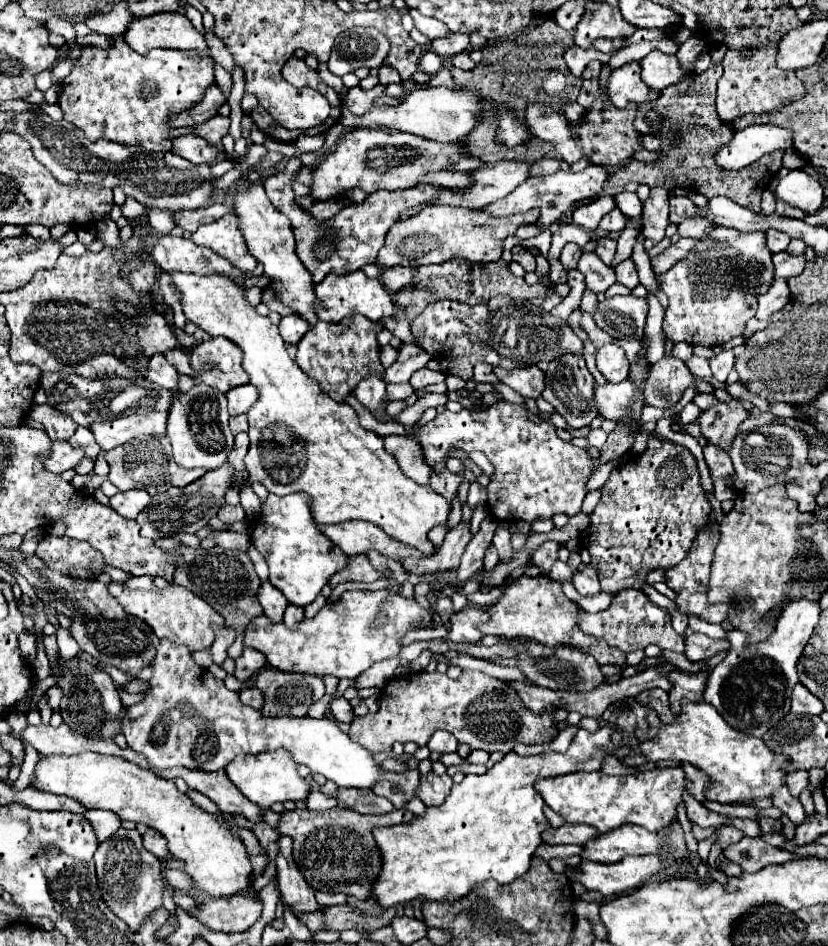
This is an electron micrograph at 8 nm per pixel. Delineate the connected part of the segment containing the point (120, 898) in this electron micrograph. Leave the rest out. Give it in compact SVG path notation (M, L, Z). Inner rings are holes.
M123 828L109 840L101 842L97 852L95 852L95 864L97 864L97 878L99 878L99 888L101 894L105 898L105 902L109 904L109 908L123 920L129 924L131 930L137 930L139 924L143 922L143 918L147 918L147 914L151 910L157 910L159 906L163 906L161 896L163 896L163 876L161 876L161 862L149 854L143 844L141 844L141 834L129 830L129 836Z

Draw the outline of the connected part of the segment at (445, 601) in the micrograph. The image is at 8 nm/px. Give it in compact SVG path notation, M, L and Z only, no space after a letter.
M439 596L437 604L435 604L435 610L441 614L443 624L449 626L449 618L453 616L453 602L451 602L451 598L447 598L447 596Z

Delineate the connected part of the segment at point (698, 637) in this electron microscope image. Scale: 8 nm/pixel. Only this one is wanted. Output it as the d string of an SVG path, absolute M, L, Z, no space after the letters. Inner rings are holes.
M687 630L687 634L685 634L685 656L687 656L691 662L709 660L709 658L715 654L715 650L707 648L709 642L713 642L713 638L707 638L705 634Z

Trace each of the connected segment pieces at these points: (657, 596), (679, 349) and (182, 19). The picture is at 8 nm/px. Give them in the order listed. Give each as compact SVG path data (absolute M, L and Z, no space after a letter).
M645 584L643 586L643 592L647 595L649 600L654 604L665 608L666 610L670 611L672 609L676 609L676 604L674 601L670 600L669 598L665 597L664 595L657 592L652 586L649 584Z
M678 342L675 344L672 351L674 357L681 359L682 361L688 361L693 355L693 346L685 342Z
M161 12L147 18L137 18L125 32L125 42L137 54L147 54L153 48L195 50L209 54L209 46L201 32L193 28L187 16L179 12Z

